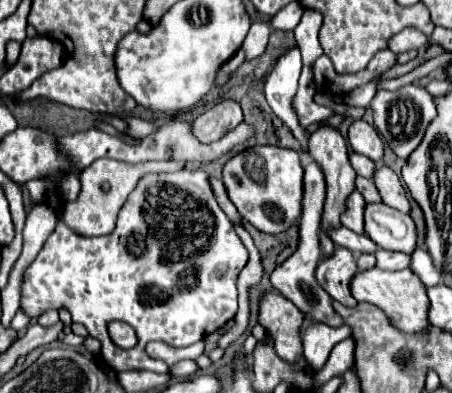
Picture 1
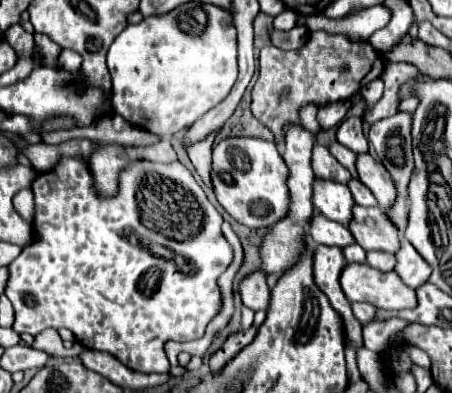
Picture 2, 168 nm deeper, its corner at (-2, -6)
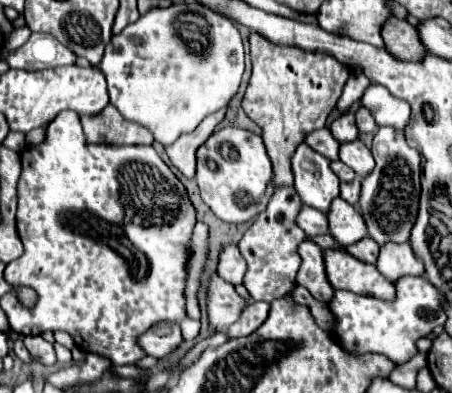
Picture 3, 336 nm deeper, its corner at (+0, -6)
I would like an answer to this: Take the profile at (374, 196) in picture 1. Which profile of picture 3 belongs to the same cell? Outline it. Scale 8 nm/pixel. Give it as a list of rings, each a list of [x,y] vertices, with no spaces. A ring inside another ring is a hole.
[[[354,178],[352,182],[344,182],[344,184],[340,184],[340,196],[342,196],[346,202],[350,202],[352,206],[358,206],[360,188],[362,188],[362,184],[360,184],[358,178]]]

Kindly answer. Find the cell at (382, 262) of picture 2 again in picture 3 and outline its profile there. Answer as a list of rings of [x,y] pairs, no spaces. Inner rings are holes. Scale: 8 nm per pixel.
[[[364,238],[352,246],[346,248],[350,254],[354,254],[354,258],[358,258],[360,262],[366,264],[376,264],[378,260],[378,244],[372,238]]]

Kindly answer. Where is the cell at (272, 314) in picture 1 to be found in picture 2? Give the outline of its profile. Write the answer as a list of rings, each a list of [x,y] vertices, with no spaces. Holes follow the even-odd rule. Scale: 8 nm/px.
[[[256,270],[256,272],[250,272],[246,278],[242,278],[242,280],[238,282],[238,292],[240,292],[242,302],[244,302],[248,308],[252,308],[252,310],[258,310],[258,308],[268,310],[270,288],[266,286],[264,274],[260,274],[258,270]]]

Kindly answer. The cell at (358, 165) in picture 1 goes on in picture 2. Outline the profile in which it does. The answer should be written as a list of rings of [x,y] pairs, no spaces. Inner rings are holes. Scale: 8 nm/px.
[[[332,142],[330,146],[328,146],[328,150],[330,150],[330,154],[342,164],[342,166],[346,166],[354,176],[358,176],[356,174],[356,170],[354,170],[354,160],[356,160],[356,154],[352,152],[352,150],[348,150],[346,146],[342,146],[342,144],[338,144],[338,142]]]

